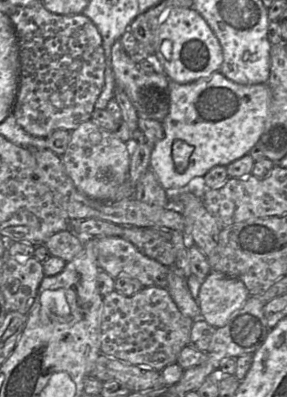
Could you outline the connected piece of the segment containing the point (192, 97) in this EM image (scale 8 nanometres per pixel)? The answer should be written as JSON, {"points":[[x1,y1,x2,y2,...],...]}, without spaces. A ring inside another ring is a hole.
{"points":[[219,71,208,78,180,84,169,81,170,107,161,122,164,137,151,150,150,169,165,190,184,189,193,178,202,178,217,165,227,166,247,155,262,135,268,115,271,92,267,83,237,84],[179,140,193,148,183,173,177,172,172,144]]}

